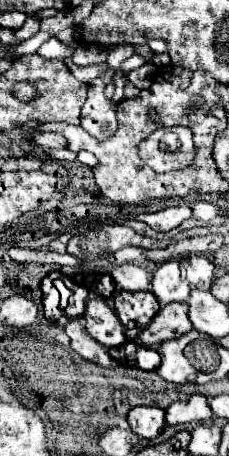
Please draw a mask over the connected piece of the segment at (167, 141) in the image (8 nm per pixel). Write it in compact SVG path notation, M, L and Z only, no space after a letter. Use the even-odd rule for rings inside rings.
M167 130L167 132L163 134L163 140L161 140L161 150L165 150L165 152L173 152L173 150L177 150L177 146L179 146L179 138L177 138L177 134L171 132L171 130Z

